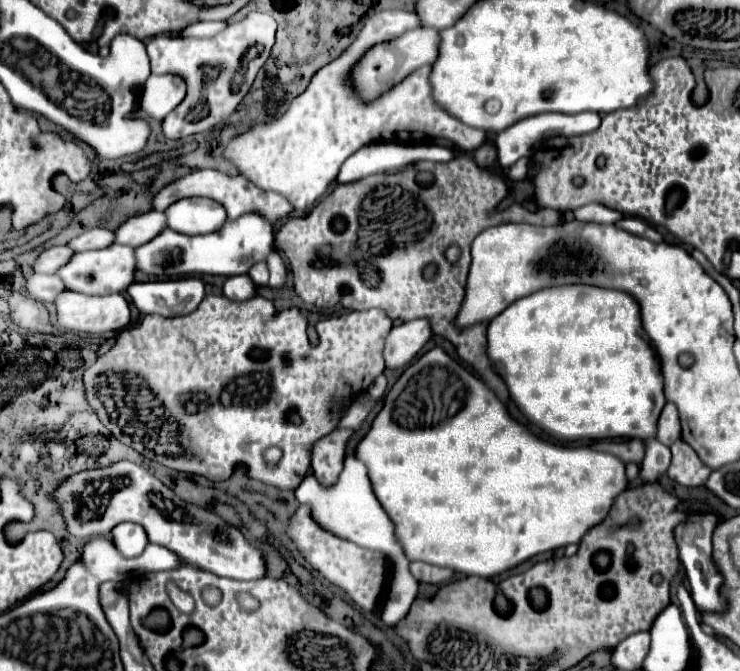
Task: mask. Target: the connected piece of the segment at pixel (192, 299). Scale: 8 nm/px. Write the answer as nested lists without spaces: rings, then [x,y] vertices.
[[[182,276],[164,281],[132,283],[128,295],[142,315],[158,313],[178,317],[192,313],[205,297],[206,285],[201,278]]]

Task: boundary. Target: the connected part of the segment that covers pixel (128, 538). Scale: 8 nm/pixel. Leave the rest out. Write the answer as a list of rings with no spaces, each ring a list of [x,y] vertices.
[[[136,523],[116,525],[112,531],[112,537],[114,537],[114,545],[118,547],[118,551],[124,557],[138,557],[144,551],[144,547],[148,545],[144,527],[136,525]]]

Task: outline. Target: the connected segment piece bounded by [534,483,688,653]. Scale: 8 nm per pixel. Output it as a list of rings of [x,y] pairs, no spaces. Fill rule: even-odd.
[[[650,483],[650,491],[648,491],[648,485],[640,485],[640,487],[628,487],[624,493],[620,493],[612,505],[612,511],[610,515],[596,527],[592,527],[586,537],[580,541],[580,549],[574,557],[562,557],[562,559],[552,559],[552,561],[544,561],[544,563],[536,563],[534,565],[534,587],[544,587],[548,591],[548,607],[544,609],[542,617],[546,619],[546,631],[552,631],[552,633],[562,633],[562,637],[588,637],[590,635],[590,641],[592,641],[592,653],[594,651],[600,651],[600,649],[614,649],[616,643],[620,643],[622,639],[626,639],[628,635],[632,633],[638,633],[638,631],[650,631],[656,615],[670,605],[670,583],[672,579],[676,577],[678,569],[680,569],[680,557],[678,557],[678,545],[674,541],[674,529],[686,521],[686,513],[682,511],[682,505],[680,505],[680,499],[676,499],[674,495],[666,493],[658,483]],[[634,521],[640,521],[638,527],[634,527]],[[658,573],[664,577],[664,581],[660,585],[654,585],[650,579],[652,575]]]

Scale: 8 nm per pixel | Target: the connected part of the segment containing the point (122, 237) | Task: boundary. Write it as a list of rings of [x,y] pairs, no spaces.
[[[160,211],[136,215],[120,225],[120,229],[116,231],[116,243],[140,247],[140,245],[152,241],[156,235],[160,235],[160,231],[164,231],[166,227],[168,227],[166,215]]]

